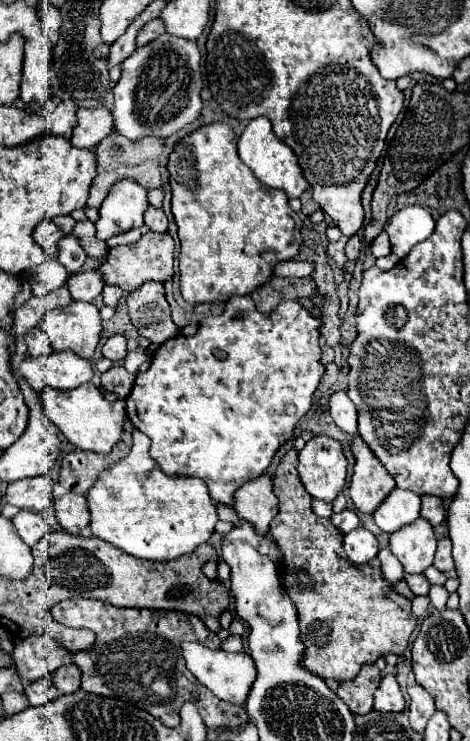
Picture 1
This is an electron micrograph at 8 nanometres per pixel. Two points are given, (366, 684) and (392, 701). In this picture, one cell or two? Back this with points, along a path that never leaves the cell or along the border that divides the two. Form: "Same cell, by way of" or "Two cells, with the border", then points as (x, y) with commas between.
Two cells, with the border (373, 710), (373, 696), (376, 692), (376, 689), (378, 688), (380, 679), (383, 676)

